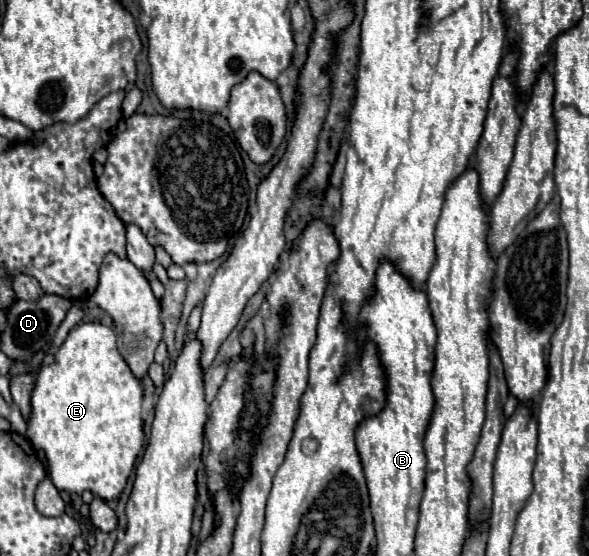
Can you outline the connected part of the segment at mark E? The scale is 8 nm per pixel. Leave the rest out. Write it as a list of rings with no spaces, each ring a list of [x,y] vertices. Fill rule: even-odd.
[[[94,322],[74,326],[60,346],[60,352],[56,352],[56,362],[40,366],[30,404],[32,412],[28,418],[26,438],[34,450],[44,450],[54,486],[74,494],[90,490],[104,500],[118,498],[134,468],[134,460],[142,450],[144,432],[140,416],[142,384],[124,364],[124,358],[116,348],[114,330]]]

